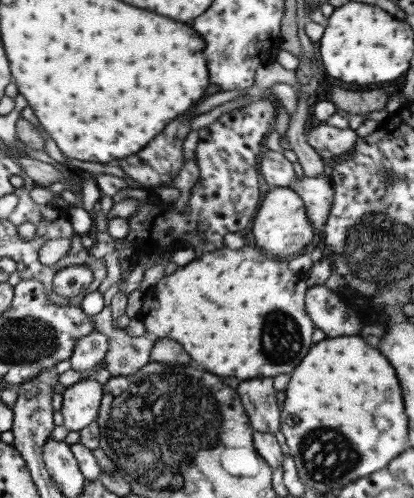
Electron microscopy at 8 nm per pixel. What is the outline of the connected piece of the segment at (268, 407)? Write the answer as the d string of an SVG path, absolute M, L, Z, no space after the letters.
M272 378L244 380L236 386L236 394L253 431L273 434L279 430L280 406L276 404Z

